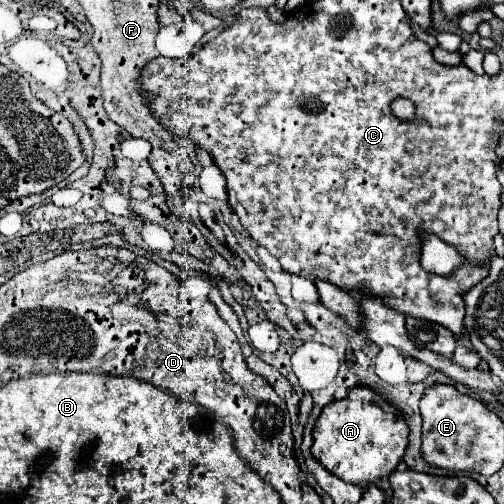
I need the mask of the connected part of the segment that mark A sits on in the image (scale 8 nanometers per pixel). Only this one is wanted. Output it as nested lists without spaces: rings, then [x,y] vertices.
[[[357,386],[351,388],[343,400],[333,400],[331,404],[327,404],[327,408],[323,408],[313,428],[315,442],[311,446],[311,454],[315,456],[315,460],[319,460],[329,472],[339,476],[341,480],[349,484],[367,486],[377,482],[379,478],[387,478],[397,468],[407,448],[407,438],[409,438],[409,424],[403,420],[403,416],[389,402],[385,402],[375,390],[367,386]]]

